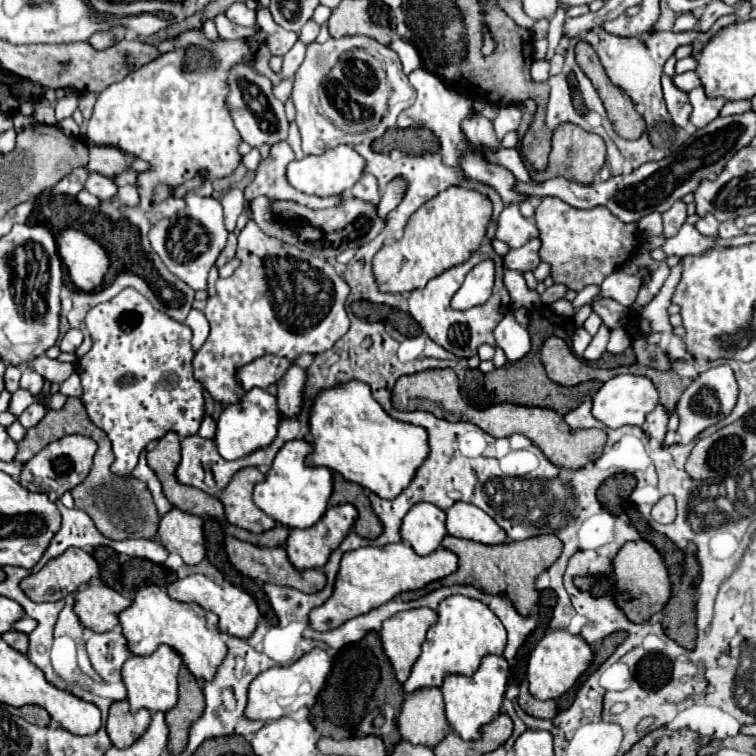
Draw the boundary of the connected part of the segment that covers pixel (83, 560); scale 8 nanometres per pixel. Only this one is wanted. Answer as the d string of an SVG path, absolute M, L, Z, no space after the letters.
M69 547L65 553L51 559L41 571L25 577L21 581L21 589L31 601L37 603L59 601L97 575L97 561L83 549Z

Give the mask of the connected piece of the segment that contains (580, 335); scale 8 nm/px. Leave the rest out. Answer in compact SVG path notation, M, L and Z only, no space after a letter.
M581 327L581 329L577 329L577 331L575 331L575 335L573 335L573 351L581 357L581 355L583 355L583 351L587 349L589 341L591 341L591 335L589 335L583 327Z

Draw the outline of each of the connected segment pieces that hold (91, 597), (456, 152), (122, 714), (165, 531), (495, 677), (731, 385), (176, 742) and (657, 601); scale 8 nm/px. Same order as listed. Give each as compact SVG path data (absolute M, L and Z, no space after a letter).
M85 585L75 593L73 611L83 627L103 633L119 625L119 613L131 605L121 593L107 585Z
M415 69L409 75L409 83L415 87L417 97L415 97L415 103L411 107L401 111L401 115L397 117L397 127L399 129L409 129L409 127L419 129L419 127L425 127L425 129L433 131L433 135L439 139L439 145L441 145L443 163L449 165L449 167L455 167L457 159L467 149L465 137L461 133L461 121L465 118L465 112L469 112L472 107L472 98L467 97L467 94L456 88L441 83L433 73L429 73L425 69Z
M115 701L109 707L107 717L107 735L115 747L129 747L133 745L149 727L151 713L147 709L139 709L137 713L129 713L127 701Z
M177 507L167 511L161 521L157 535L169 553L181 555L187 565L197 565L205 557L203 521L197 515L185 513Z
M485 655L481 659L479 669L467 677L467 675L447 675L441 683L441 693L445 699L445 717L455 733L459 733L463 739L479 739L481 725L489 723L493 717L499 715L501 701L505 695L509 677L509 665L501 655Z
M717 365L705 373L701 373L697 379L693 379L693 383L683 391L683 395L677 403L677 415L679 415L677 433L681 437L681 443L683 445L691 443L703 429L707 429L709 425L715 425L717 421L727 417L731 413L731 409L735 407L735 401L737 401L737 381L735 381L735 375L729 365Z
M183 665L179 671L179 701L171 711L165 713L165 721L169 727L167 751L179 755L185 749L189 727L197 717L201 717L203 709L205 709L205 697L201 685Z
M639 539L625 543L613 557L613 575L615 575L615 605L625 613L633 623L643 623L649 615L659 613L671 597L671 583L665 569L665 563L657 549L647 541Z

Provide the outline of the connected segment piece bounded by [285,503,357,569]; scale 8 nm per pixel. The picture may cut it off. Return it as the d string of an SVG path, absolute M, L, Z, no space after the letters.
M349 503L345 505L335 505L335 507L327 507L325 515L311 527L307 529L291 529L289 537L285 541L285 551L289 555L289 561L297 567L297 569L315 569L315 567L323 567L325 561L329 559L331 551L345 539L345 535L349 533L349 529L353 527L357 517L357 509Z

